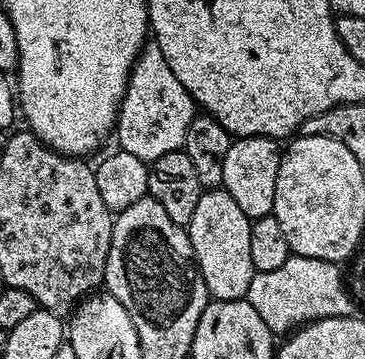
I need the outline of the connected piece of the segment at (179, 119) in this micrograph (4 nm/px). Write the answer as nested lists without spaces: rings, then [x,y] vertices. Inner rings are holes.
[[[153,41],[147,42],[130,71],[126,92],[118,110],[117,146],[132,153],[132,157],[140,157],[148,165],[155,163],[157,159],[164,157],[164,153],[185,148],[188,125],[192,125],[195,114],[194,98],[188,93],[188,89],[184,89],[184,85],[180,85],[168,61],[164,61],[160,45]]]

